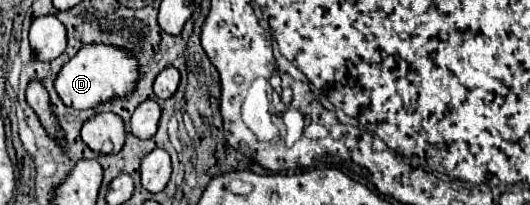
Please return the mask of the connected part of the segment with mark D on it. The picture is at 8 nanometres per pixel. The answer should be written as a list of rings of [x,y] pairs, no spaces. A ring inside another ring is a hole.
[[[88,43],[84,45],[76,57],[72,57],[58,73],[54,87],[64,105],[72,109],[94,109],[112,99],[130,97],[138,85],[140,63],[130,49],[122,49],[118,45],[102,45]]]

